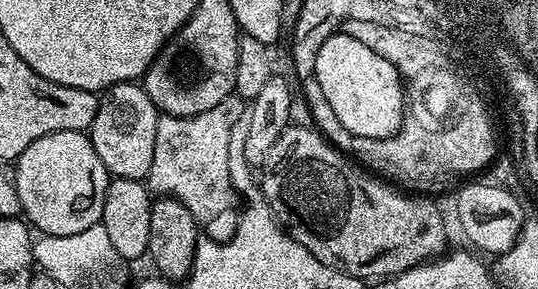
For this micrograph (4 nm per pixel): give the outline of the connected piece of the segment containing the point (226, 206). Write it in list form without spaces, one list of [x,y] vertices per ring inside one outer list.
[[[235,94],[227,95],[214,109],[194,117],[174,117],[161,114],[158,137],[154,137],[154,161],[146,186],[153,196],[178,200],[196,218],[207,238],[225,243],[232,238],[238,222],[238,193],[232,187],[230,169],[232,152],[232,126],[246,111],[245,100]]]

